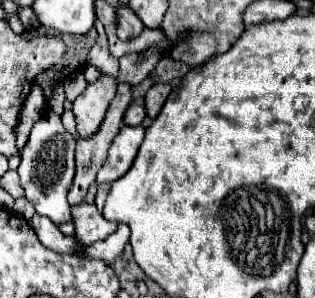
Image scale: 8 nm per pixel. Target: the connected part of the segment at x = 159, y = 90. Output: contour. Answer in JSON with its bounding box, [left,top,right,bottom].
[145,83,171,119]

